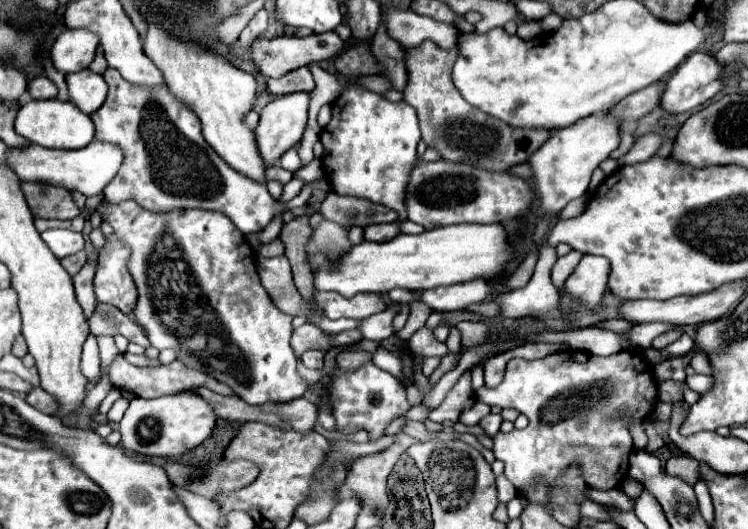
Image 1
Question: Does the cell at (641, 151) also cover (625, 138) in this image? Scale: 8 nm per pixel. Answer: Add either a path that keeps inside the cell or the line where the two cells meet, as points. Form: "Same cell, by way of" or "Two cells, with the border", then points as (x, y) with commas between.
Two cells, with the border (617, 160), (620, 157), (623, 157), (634, 146), (635, 139)

